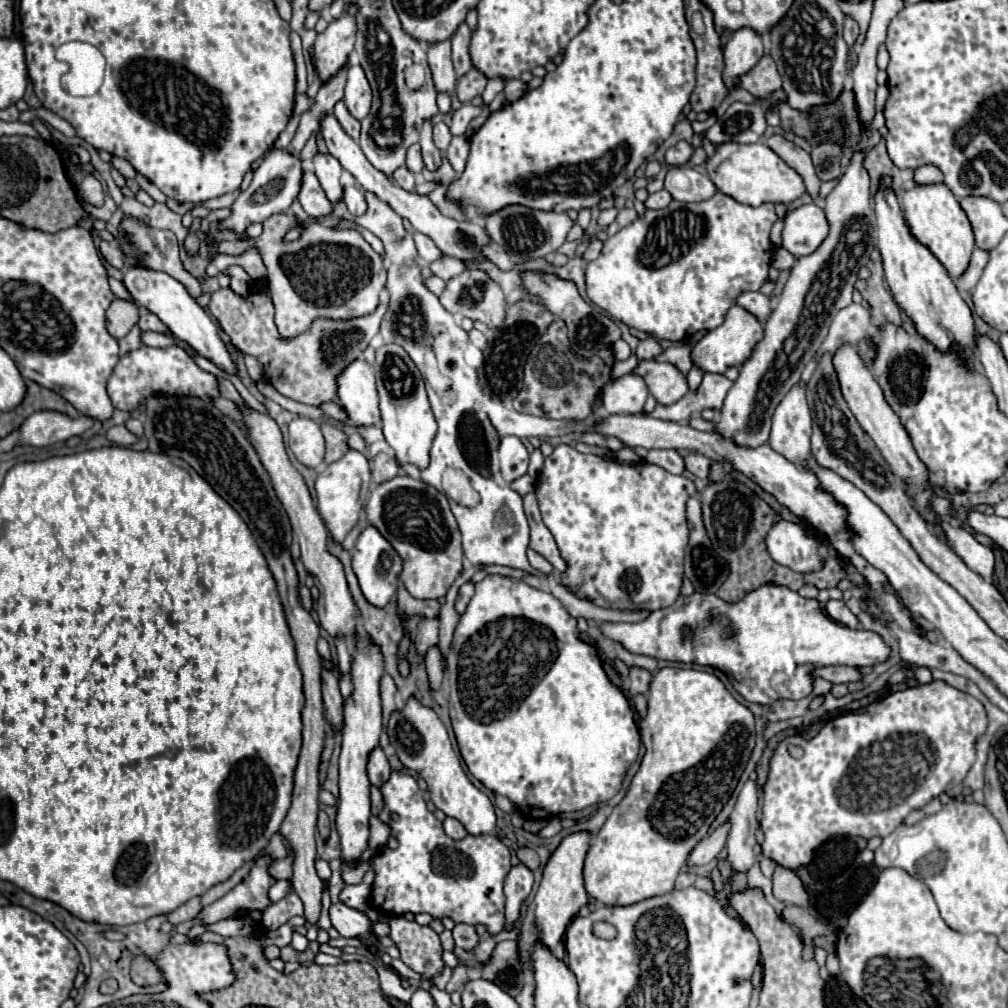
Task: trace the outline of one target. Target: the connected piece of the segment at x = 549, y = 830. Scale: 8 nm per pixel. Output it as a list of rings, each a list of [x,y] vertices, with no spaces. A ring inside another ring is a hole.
[[[555,816],[537,835],[541,838],[549,838],[556,835],[561,830],[561,819],[558,816]]]

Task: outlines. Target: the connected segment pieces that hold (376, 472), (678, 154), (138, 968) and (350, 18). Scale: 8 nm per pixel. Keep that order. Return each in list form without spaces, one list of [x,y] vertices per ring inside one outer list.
[[[379,453],[373,461],[371,471],[373,471],[373,483],[385,483],[397,475],[399,465],[393,459],[389,459],[385,453]]]
[[[679,141],[675,147],[671,147],[671,149],[667,149],[667,153],[665,153],[665,163],[667,165],[685,165],[689,159],[691,159],[691,155],[693,155],[693,149],[691,149],[691,145],[687,143],[687,141]]]
[[[135,957],[133,965],[131,965],[131,979],[137,985],[153,985],[163,981],[159,969],[155,967],[155,963],[147,957]]]
[[[351,5],[337,21],[317,35],[315,41],[315,73],[321,83],[333,79],[349,63],[355,43],[355,5]]]

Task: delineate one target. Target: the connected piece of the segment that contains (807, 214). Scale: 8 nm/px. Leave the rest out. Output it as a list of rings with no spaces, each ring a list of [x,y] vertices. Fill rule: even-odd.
[[[805,203],[783,219],[783,247],[795,255],[813,253],[827,237],[827,219],[819,205]]]

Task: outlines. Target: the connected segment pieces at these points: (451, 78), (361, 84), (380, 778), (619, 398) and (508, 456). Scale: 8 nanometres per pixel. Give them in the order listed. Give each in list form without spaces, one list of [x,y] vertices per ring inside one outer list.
[[[443,41],[443,43],[429,45],[427,57],[429,57],[429,67],[433,73],[435,89],[439,93],[453,93],[457,85],[457,77],[451,65],[451,43]]]
[[[351,65],[347,69],[347,85],[343,101],[355,119],[361,121],[363,117],[367,117],[371,107],[371,87],[359,65]]]
[[[379,747],[369,755],[367,775],[369,775],[371,785],[375,785],[375,787],[381,787],[389,779],[389,775],[391,775],[389,761],[387,761],[387,757],[383,755],[383,751]]]
[[[629,373],[617,381],[609,381],[601,391],[601,401],[607,413],[641,413],[647,395],[645,381]]]
[[[503,437],[501,439],[499,465],[501,465],[501,475],[507,483],[513,483],[515,479],[519,479],[527,473],[529,453],[517,437]]]

